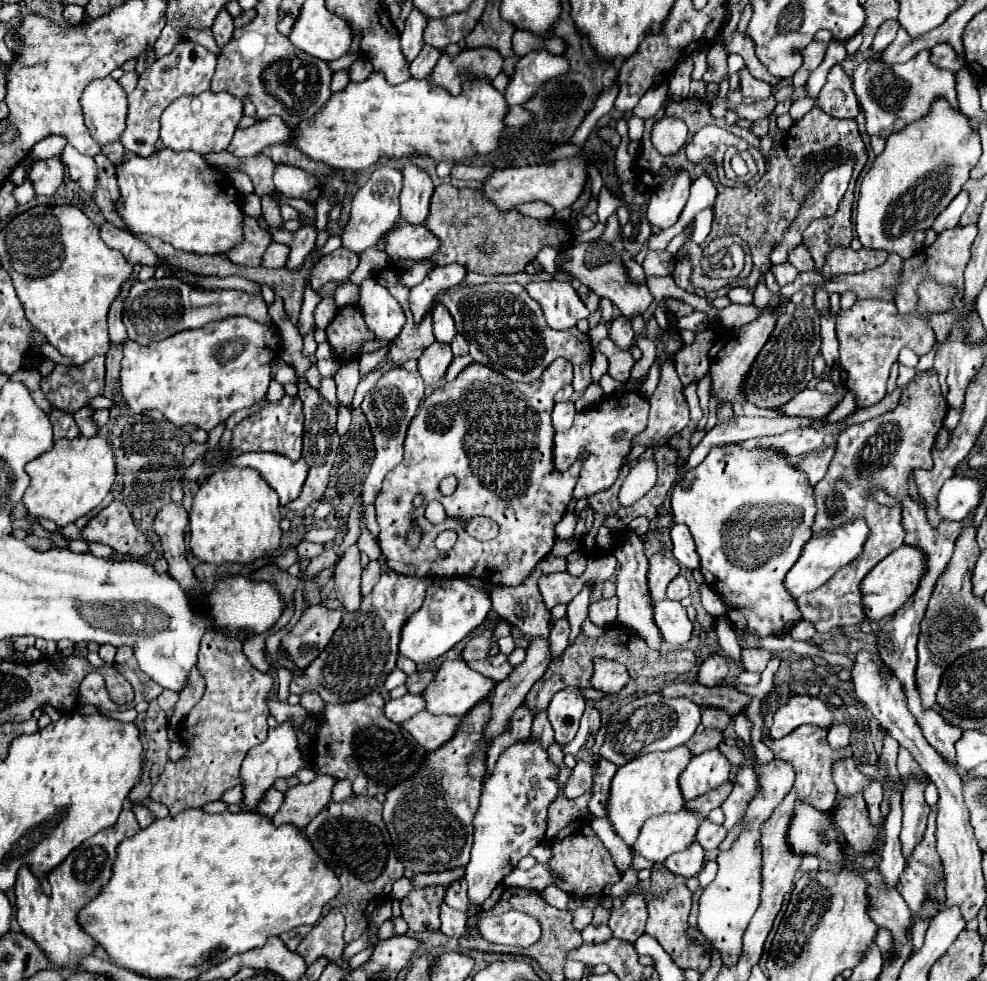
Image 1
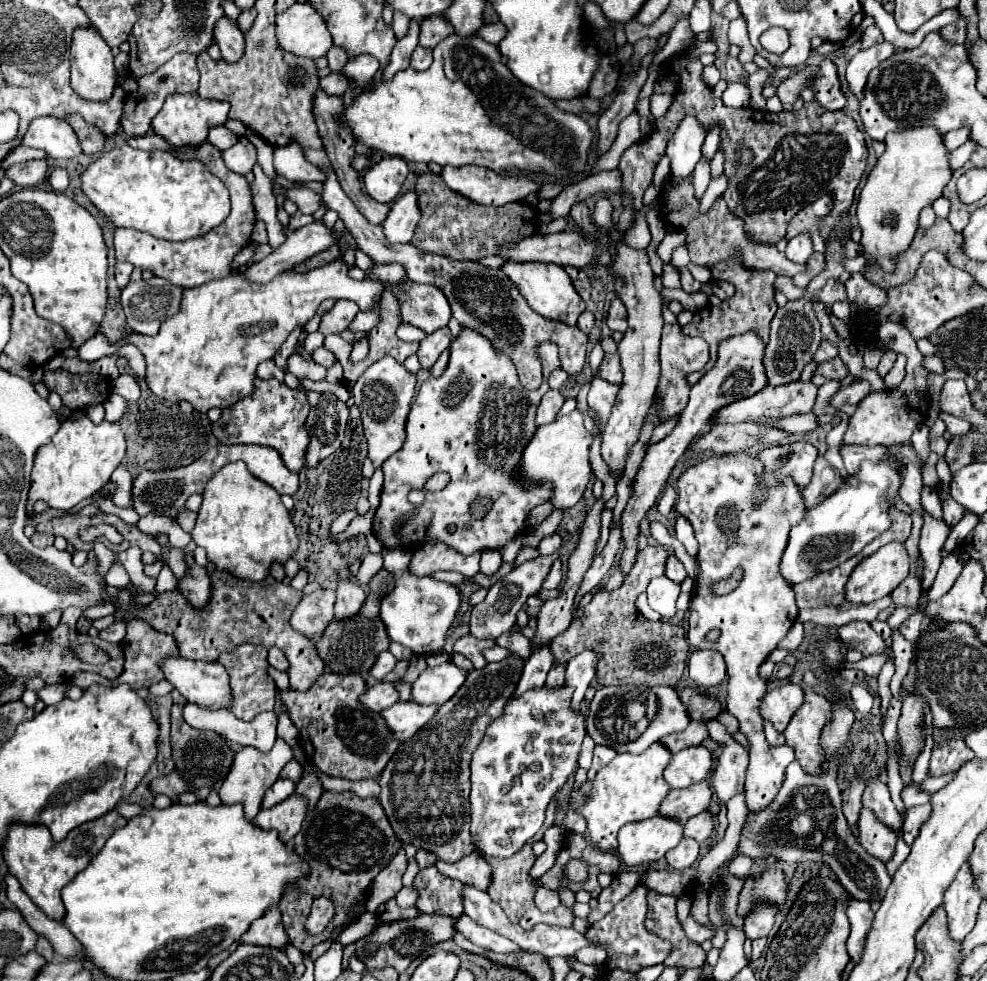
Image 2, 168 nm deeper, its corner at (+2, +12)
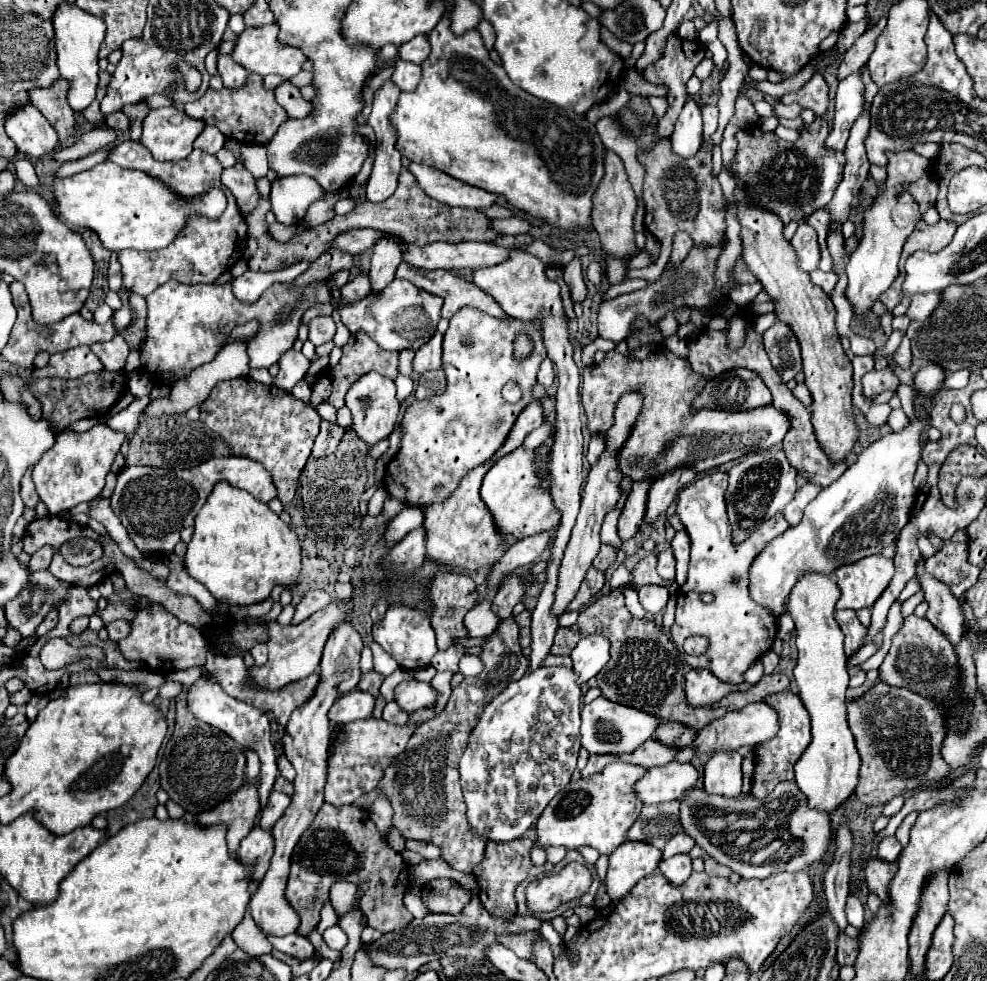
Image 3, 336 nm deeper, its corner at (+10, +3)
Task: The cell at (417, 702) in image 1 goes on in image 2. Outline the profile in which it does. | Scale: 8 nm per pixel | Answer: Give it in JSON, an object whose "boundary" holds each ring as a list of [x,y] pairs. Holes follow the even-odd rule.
{"boundary":[[[377,682],[375,686],[367,688],[367,692],[359,700],[365,708],[381,712],[399,700],[399,692],[395,690],[395,686],[391,682]]]}

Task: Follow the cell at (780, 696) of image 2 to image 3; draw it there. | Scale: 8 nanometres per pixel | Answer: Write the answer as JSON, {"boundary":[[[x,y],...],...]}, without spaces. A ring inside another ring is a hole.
{"boundary":[[[751,703],[745,705],[743,709],[731,711],[725,717],[709,723],[701,731],[697,731],[697,737],[693,741],[693,749],[697,755],[703,753],[719,753],[719,751],[737,751],[743,745],[757,745],[767,739],[773,739],[779,731],[779,719],[773,707],[767,703]]]}

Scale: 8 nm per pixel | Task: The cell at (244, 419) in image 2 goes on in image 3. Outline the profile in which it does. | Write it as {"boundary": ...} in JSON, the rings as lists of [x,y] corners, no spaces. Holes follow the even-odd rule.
{"boundary":[[[251,377],[221,381],[213,387],[209,399],[201,403],[201,421],[217,431],[235,455],[261,463],[273,479],[277,499],[287,505],[295,497],[297,479],[311,455],[313,441],[319,433],[321,417],[301,399],[275,385],[263,385]]]}

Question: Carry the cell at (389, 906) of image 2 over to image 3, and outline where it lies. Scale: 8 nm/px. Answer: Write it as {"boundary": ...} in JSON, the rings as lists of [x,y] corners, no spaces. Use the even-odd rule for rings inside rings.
{"boundary":[[[323,803],[323,807],[319,809],[315,821],[311,823],[311,827],[303,833],[303,837],[299,839],[293,857],[291,857],[291,873],[289,873],[289,883],[285,889],[285,897],[287,901],[293,905],[293,909],[299,913],[301,917],[301,927],[299,927],[299,935],[309,937],[311,929],[319,923],[319,911],[321,905],[325,903],[325,899],[329,897],[329,889],[333,883],[337,883],[339,879],[343,881],[351,881],[351,883],[359,883],[363,879],[369,881],[369,889],[377,889],[373,895],[367,893],[363,895],[369,897],[363,903],[363,913],[367,917],[367,925],[373,927],[382,933],[397,931],[405,925],[409,925],[413,921],[413,915],[407,913],[405,905],[403,905],[403,889],[407,889],[409,883],[409,873],[403,873],[407,869],[407,863],[403,861],[403,857],[399,853],[395,853],[387,841],[381,837],[381,833],[377,831],[375,823],[369,819],[369,813],[363,809],[357,809],[353,805],[345,805],[345,807],[333,807],[329,803]]]}

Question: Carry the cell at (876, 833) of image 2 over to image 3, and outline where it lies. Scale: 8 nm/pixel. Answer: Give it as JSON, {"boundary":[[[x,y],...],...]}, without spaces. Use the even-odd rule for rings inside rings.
{"boundary":[[[867,859],[865,867],[865,881],[871,893],[879,895],[879,899],[885,903],[885,889],[889,887],[889,879],[893,879],[893,873],[897,873],[895,863],[887,863],[881,859]]]}

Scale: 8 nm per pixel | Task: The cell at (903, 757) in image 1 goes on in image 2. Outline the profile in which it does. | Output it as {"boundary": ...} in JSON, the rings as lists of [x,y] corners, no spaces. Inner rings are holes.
{"boundary":[[[897,629],[892,635],[892,650],[894,653],[895,673],[890,682],[890,691],[893,697],[902,701],[900,688],[904,677],[909,671],[910,662],[912,659],[913,643],[906,640]]]}

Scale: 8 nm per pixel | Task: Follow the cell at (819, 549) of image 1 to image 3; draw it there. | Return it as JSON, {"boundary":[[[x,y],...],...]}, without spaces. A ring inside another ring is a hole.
{"boundary":[[[937,363],[921,367],[913,377],[915,411],[909,425],[903,431],[885,433],[869,443],[853,459],[847,471],[835,483],[821,489],[821,493],[807,505],[801,523],[797,527],[789,527],[773,539],[761,555],[757,555],[753,567],[749,569],[749,597],[757,605],[773,611],[773,615],[781,615],[789,591],[805,571],[831,575],[837,567],[881,553],[883,547],[897,541],[917,499],[913,475],[923,451],[919,439],[927,431],[933,397],[943,383],[945,373],[937,367]]]}

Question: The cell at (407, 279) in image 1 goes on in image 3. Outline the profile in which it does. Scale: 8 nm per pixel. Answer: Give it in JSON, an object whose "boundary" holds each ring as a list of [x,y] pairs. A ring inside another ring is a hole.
{"boundary":[[[357,275],[353,281],[349,281],[345,287],[341,287],[341,301],[343,303],[357,303],[359,299],[365,299],[369,295],[369,279],[367,275]]]}

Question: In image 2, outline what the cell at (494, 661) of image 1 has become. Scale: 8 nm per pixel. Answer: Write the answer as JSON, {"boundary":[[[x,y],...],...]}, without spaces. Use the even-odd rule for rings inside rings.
{"boundary":[[[467,634],[467,636],[463,636],[463,638],[459,638],[455,642],[453,650],[455,652],[461,652],[463,656],[467,656],[473,662],[475,668],[485,668],[487,666],[487,660],[483,656],[483,650],[487,650],[491,646],[495,646],[495,640],[477,640],[471,634]]]}

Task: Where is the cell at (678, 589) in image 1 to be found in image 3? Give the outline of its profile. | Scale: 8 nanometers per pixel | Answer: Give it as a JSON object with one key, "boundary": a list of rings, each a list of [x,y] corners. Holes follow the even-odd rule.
{"boundary":[[[667,549],[667,551],[661,551],[659,555],[659,565],[657,565],[657,571],[663,579],[675,579],[675,559],[673,559],[673,551]]]}

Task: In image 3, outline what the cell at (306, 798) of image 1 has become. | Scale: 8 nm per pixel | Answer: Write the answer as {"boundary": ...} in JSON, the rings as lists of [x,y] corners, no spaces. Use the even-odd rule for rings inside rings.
{"boundary":[[[253,827],[251,833],[241,841],[241,847],[237,851],[237,859],[241,859],[243,865],[251,867],[251,883],[253,887],[261,883],[265,871],[269,869],[269,861],[273,855],[273,835],[267,829],[261,827]]]}

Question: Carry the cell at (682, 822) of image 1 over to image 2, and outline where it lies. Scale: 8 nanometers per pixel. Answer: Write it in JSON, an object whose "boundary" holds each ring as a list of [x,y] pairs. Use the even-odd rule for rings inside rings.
{"boundary":[[[653,816],[645,822],[631,822],[619,830],[619,856],[627,866],[661,860],[671,848],[683,840],[683,826]]]}

